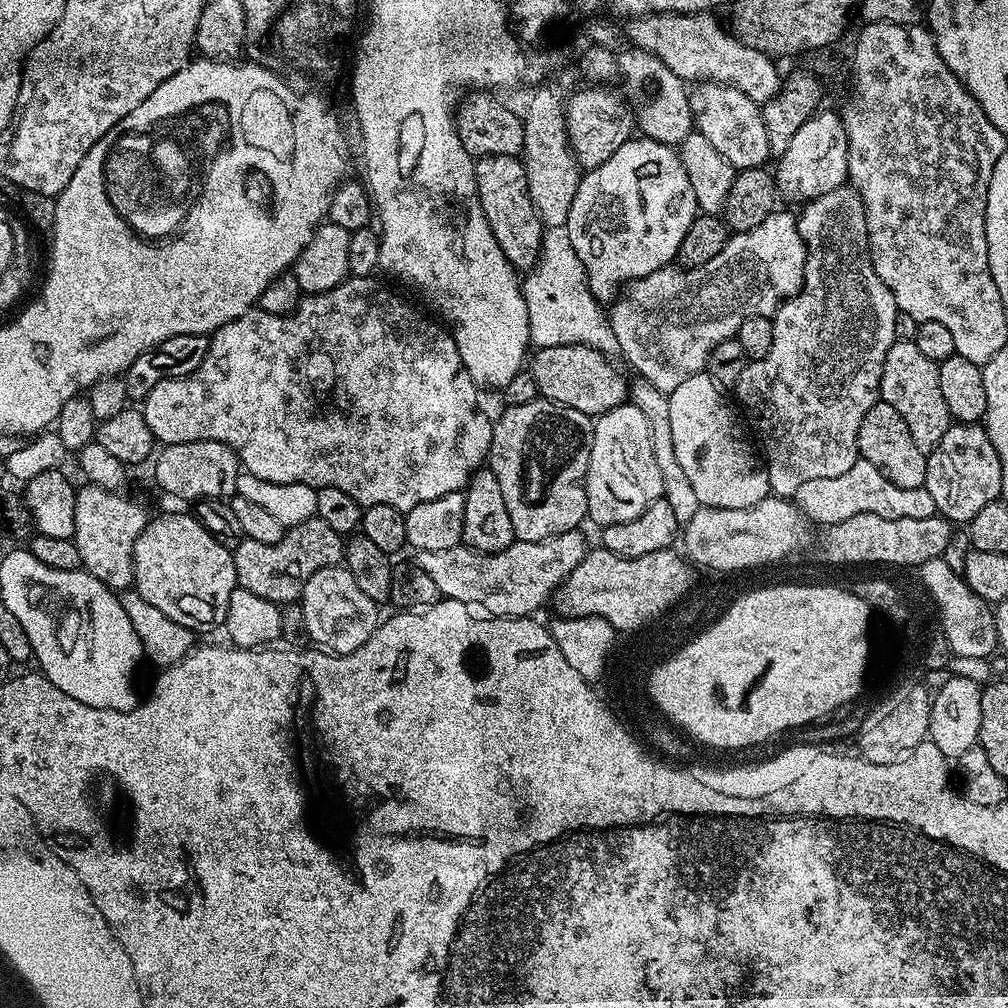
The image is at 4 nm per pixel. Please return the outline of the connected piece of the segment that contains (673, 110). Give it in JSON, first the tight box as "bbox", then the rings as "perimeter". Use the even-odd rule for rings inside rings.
{"bbox":[624,50,694,146],"perimeter":[[[628,50],[624,56],[624,84],[632,92],[640,92],[652,83],[648,101],[635,113],[634,120],[645,137],[663,144],[678,146],[694,130],[693,113],[688,101],[689,89],[658,58],[639,50]]]}

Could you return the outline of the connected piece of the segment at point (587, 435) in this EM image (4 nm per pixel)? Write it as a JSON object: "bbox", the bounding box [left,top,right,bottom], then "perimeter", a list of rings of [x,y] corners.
{"bbox":[486,398,593,540],"perimeter":[[[543,398],[527,400],[505,409],[500,417],[495,417],[486,464],[492,469],[494,478],[498,478],[498,487],[502,490],[506,514],[510,514],[510,526],[514,526],[516,540],[550,540],[564,534],[560,532],[568,532],[585,523],[588,499],[584,479],[590,462],[593,421],[570,406]]]}

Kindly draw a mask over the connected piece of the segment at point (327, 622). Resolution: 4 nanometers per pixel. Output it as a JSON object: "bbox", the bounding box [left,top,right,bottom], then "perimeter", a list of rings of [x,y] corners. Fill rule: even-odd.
{"bbox":[298,566,378,654],"perimeter":[[[343,566],[319,568],[304,583],[304,593],[298,601],[300,612],[304,615],[304,628],[313,645],[332,654],[353,652],[374,634],[378,617],[377,601],[372,600],[360,589],[356,579]]]}

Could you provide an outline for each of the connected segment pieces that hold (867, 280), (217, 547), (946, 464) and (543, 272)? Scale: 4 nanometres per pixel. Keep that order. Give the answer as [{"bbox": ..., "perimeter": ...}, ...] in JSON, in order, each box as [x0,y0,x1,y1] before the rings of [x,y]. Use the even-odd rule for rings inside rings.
[{"bbox":[734,186,898,498],"perimeter":[[[851,186],[839,188],[832,194],[822,194],[816,200],[807,201],[801,208],[804,209],[798,212],[796,228],[808,252],[804,287],[775,309],[769,352],[746,366],[734,388],[745,410],[756,419],[762,444],[760,450],[768,469],[768,488],[777,497],[785,498],[795,497],[802,482],[837,476],[854,466],[858,459],[858,426],[866,410],[879,403],[886,351],[898,338],[894,294],[890,294],[890,288],[873,270],[864,207],[856,189]],[[839,211],[848,212],[848,220],[841,224]]]},{"bbox":[132,512,238,630],"perimeter":[[[168,512],[147,521],[138,534],[132,550],[132,584],[134,590],[157,610],[183,627],[199,630],[203,624],[219,625],[224,619],[230,594],[238,587],[234,558],[229,545],[218,542],[205,530],[195,515]]]},{"bbox":[924,423,1002,526],"perimeter":[[[953,423],[946,434],[927,453],[924,489],[934,498],[939,515],[960,526],[969,520],[990,502],[1001,499],[1002,462],[998,450],[994,448],[988,433],[979,423]]]},{"bbox":[522,225,610,349],"perimeter":[[[560,225],[543,229],[540,252],[536,263],[527,269],[522,287],[526,298],[528,338],[533,349],[571,344],[603,345],[604,335],[607,337],[610,332],[609,325],[588,309],[590,300],[582,279],[580,259],[578,254],[574,254],[567,227]]]}]

